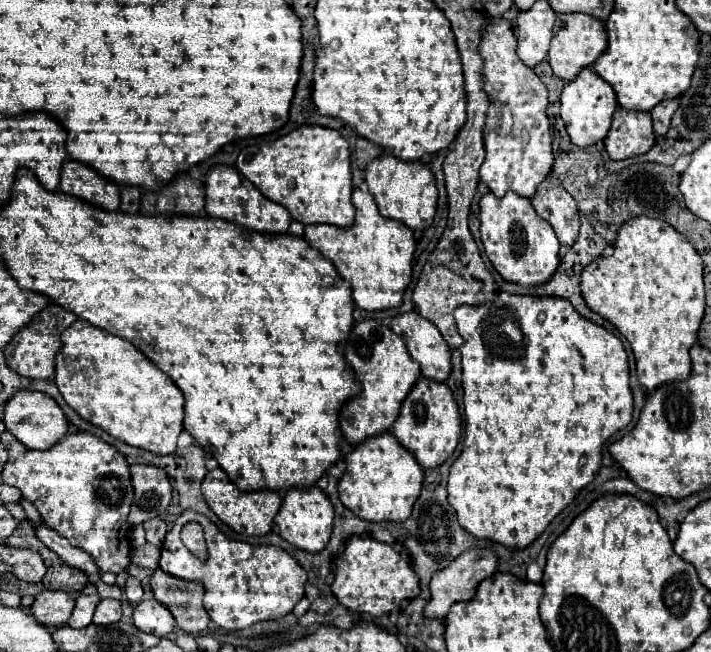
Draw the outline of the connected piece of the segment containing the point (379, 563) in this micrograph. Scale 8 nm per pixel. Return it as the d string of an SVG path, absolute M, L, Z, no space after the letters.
M350 536L344 546L344 554L336 566L332 592L346 608L376 618L398 608L404 600L416 598L420 594L418 582L420 578L412 570L410 562L404 560L392 546L368 536Z

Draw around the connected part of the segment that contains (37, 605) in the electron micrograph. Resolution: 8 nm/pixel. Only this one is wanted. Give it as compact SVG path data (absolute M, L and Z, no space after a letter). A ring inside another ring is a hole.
M42 592L36 596L34 604L30 606L32 616L48 628L60 628L68 624L72 616L76 598L68 592Z

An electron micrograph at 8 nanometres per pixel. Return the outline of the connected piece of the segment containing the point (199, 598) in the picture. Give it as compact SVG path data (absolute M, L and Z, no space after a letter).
M160 567L150 580L154 598L164 604L176 618L176 626L184 632L202 632L210 624L204 608L204 588L200 582L188 582L164 572Z

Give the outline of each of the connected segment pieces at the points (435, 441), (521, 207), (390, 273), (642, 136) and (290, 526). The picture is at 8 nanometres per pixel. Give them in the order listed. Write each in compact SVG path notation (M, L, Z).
M420 378L400 406L400 414L392 426L396 440L410 450L418 464L424 468L436 468L444 462L456 448L460 438L460 412L454 402L450 388L444 382L432 382L432 378Z
M488 192L480 198L478 218L484 252L504 280L534 286L546 282L554 274L560 262L558 238L552 226L548 226L548 222L544 222L536 214L536 210L532 210L528 198L518 196L516 192L508 192L504 198L498 198L492 192Z
M354 190L352 204L356 208L354 224L348 228L338 226L306 226L304 238L316 250L320 250L338 270L338 274L350 282L354 304L362 310L388 310L402 304L402 294L410 284L414 236L412 230L396 220L388 220L378 212L378 206L370 192Z
M618 108L612 116L612 126L604 138L604 146L612 160L624 160L648 152L654 140L656 136L648 112Z
M310 486L308 490L296 488L296 490L286 492L282 506L274 518L274 524L280 536L288 540L290 544L294 544L296 548L306 550L306 552L320 552L324 550L332 534L332 518L334 518L334 510L328 496L318 486Z

